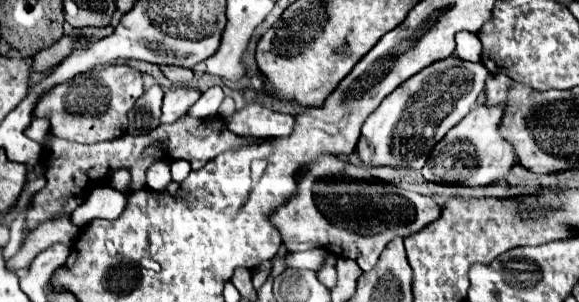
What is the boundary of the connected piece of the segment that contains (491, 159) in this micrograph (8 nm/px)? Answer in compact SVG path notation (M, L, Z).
M478 105L448 135L444 135L444 139L442 139L440 147L438 147L438 149L442 149L450 141L462 141L462 137L466 137L470 141L470 145L474 145L474 153L478 153L478 169L482 169L482 185L500 181L508 173L508 169L512 167L512 163L516 161L516 153L514 153L512 145L508 141L504 141L500 137L500 133L498 133L500 117L502 117L502 107L488 109L484 105Z

